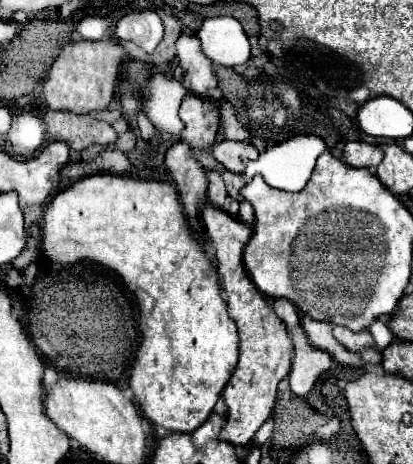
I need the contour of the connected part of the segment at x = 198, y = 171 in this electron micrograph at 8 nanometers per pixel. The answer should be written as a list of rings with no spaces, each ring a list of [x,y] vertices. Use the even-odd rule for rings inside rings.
[[[178,141],[166,151],[166,167],[172,175],[172,181],[178,187],[184,213],[192,223],[192,229],[202,233],[198,223],[198,205],[206,199],[206,169],[194,157],[196,149],[188,147],[188,143]]]

